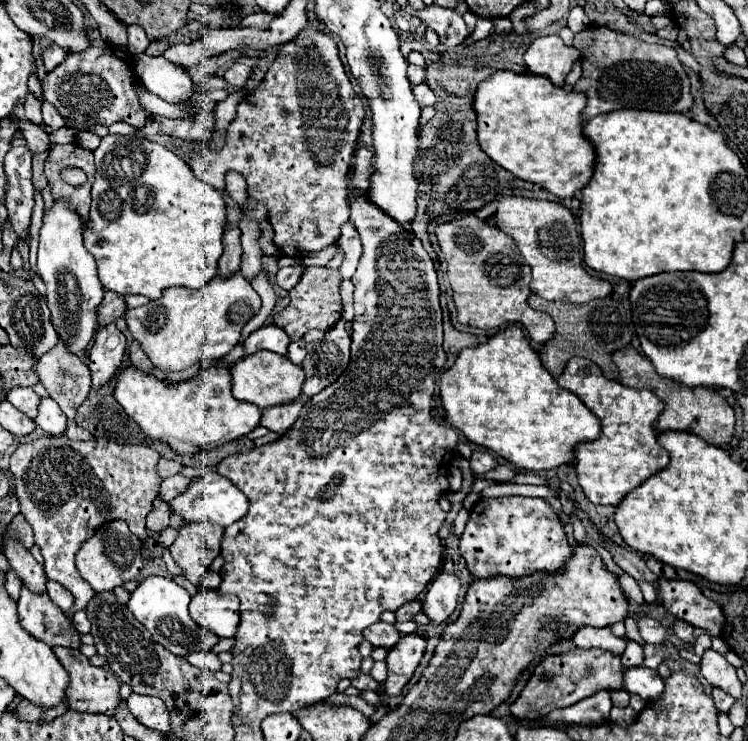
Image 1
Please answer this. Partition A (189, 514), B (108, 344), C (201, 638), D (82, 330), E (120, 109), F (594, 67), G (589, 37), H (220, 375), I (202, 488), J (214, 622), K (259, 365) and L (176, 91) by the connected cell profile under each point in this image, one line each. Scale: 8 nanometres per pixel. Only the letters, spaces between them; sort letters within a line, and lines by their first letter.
A I
B
C
D
E
F G
H
J
K
L

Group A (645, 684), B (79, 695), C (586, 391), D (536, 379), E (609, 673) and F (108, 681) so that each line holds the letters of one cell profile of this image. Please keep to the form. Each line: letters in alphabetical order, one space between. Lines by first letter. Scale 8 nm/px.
A
B F
C
D
E

